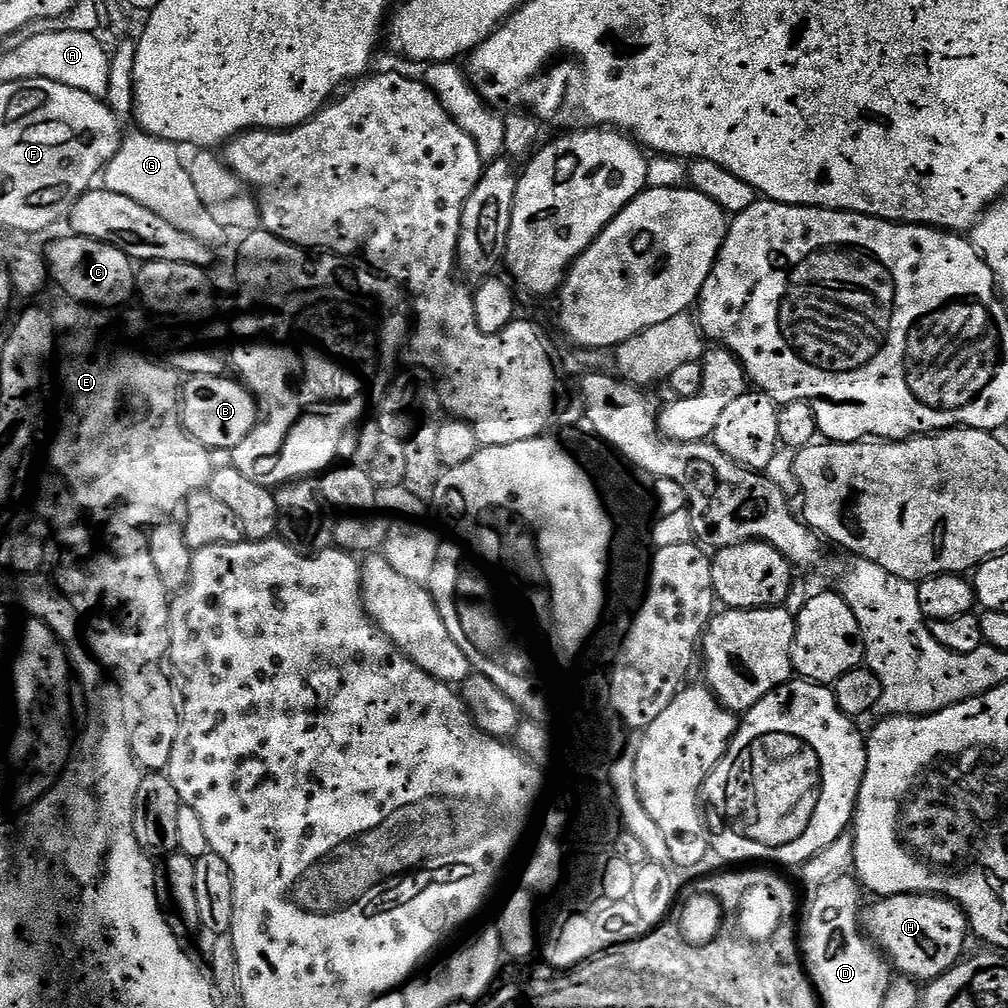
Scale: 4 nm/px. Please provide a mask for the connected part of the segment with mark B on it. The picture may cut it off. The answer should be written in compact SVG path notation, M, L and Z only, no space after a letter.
M193 376L180 394L180 420L203 448L236 448L258 423L258 401L239 379L222 376Z

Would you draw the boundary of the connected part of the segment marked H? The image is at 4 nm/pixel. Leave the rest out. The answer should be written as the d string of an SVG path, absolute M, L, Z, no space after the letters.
M909 894L885 896L875 902L871 935L897 973L905 972L916 980L931 982L960 963L965 955L964 943L970 937L970 921L955 900L931 894Z

